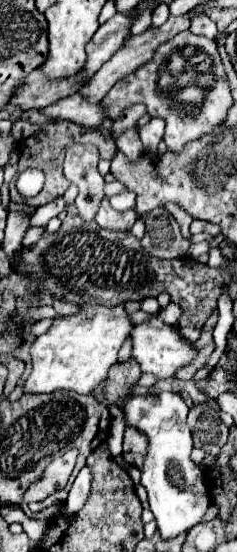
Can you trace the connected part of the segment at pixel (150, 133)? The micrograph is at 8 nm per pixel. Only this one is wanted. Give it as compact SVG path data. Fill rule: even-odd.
M151 118L143 128L139 128L144 150L147 150L147 152L157 150L157 144L163 138L163 130L165 130L165 122L161 118Z

